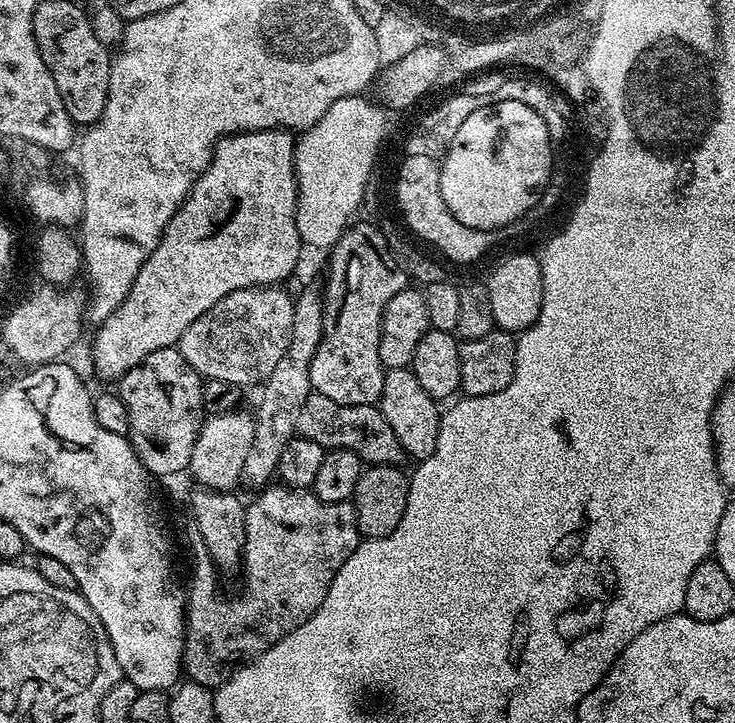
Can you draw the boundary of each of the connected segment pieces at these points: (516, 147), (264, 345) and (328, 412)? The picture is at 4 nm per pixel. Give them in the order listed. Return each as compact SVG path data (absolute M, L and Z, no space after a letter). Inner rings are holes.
M516 100L500 101L488 108L474 110L466 122L462 122L458 134L454 134L454 142L450 142L447 152L442 157L440 166L440 185L442 198L465 226L478 227L482 230L504 228L519 219L537 201L532 192L540 180L548 175L548 151L550 134L546 122L530 106Z
M284 286L243 288L226 294L202 318L190 322L178 345L182 358L204 380L263 385L286 352L293 325L293 301Z
M311 391L299 411L296 433L298 436L310 438L310 442L318 442L325 450L341 448L353 452L365 465L391 464L399 465L405 457L401 443L394 435L390 422L381 414L375 404L350 406L342 402L333 402L326 394Z

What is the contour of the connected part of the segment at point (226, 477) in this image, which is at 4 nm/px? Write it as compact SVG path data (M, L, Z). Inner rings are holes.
M217 412L205 419L202 430L198 434L198 442L194 442L194 454L190 454L187 471L192 472L197 485L210 488L214 492L230 492L241 483L243 462L253 445L254 426L253 413Z

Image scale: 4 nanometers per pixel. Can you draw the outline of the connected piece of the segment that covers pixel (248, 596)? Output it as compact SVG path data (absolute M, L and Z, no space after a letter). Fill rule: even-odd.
M280 482L260 488L253 496L256 497L254 497L252 501L249 499L244 509L244 558L242 561L244 585L240 588L240 596L216 596L216 579L218 579L218 573L212 566L210 554L206 550L204 544L199 542L193 543L192 577L189 578L188 584L186 580L184 662L182 665L182 672L191 683L200 684L209 690L221 688L222 685L231 678L236 669L244 667L249 660L257 660L262 654L266 654L266 650L270 650L275 644L282 642L282 638L286 638L294 630L298 630L298 626L302 626L302 622L306 622L310 619L314 614L314 610L318 610L318 606L322 606L322 601L326 599L326 594L330 590L330 582L334 582L338 570L342 570L346 558L350 558L350 554L354 554L354 550L360 545L362 539L360 528L356 524L356 511L352 503L347 500L343 500L342 502L322 502L310 490L289 488Z

